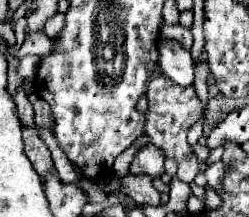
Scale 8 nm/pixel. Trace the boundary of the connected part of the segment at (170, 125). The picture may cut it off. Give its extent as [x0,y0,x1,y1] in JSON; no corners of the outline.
[145,75,201,161]

